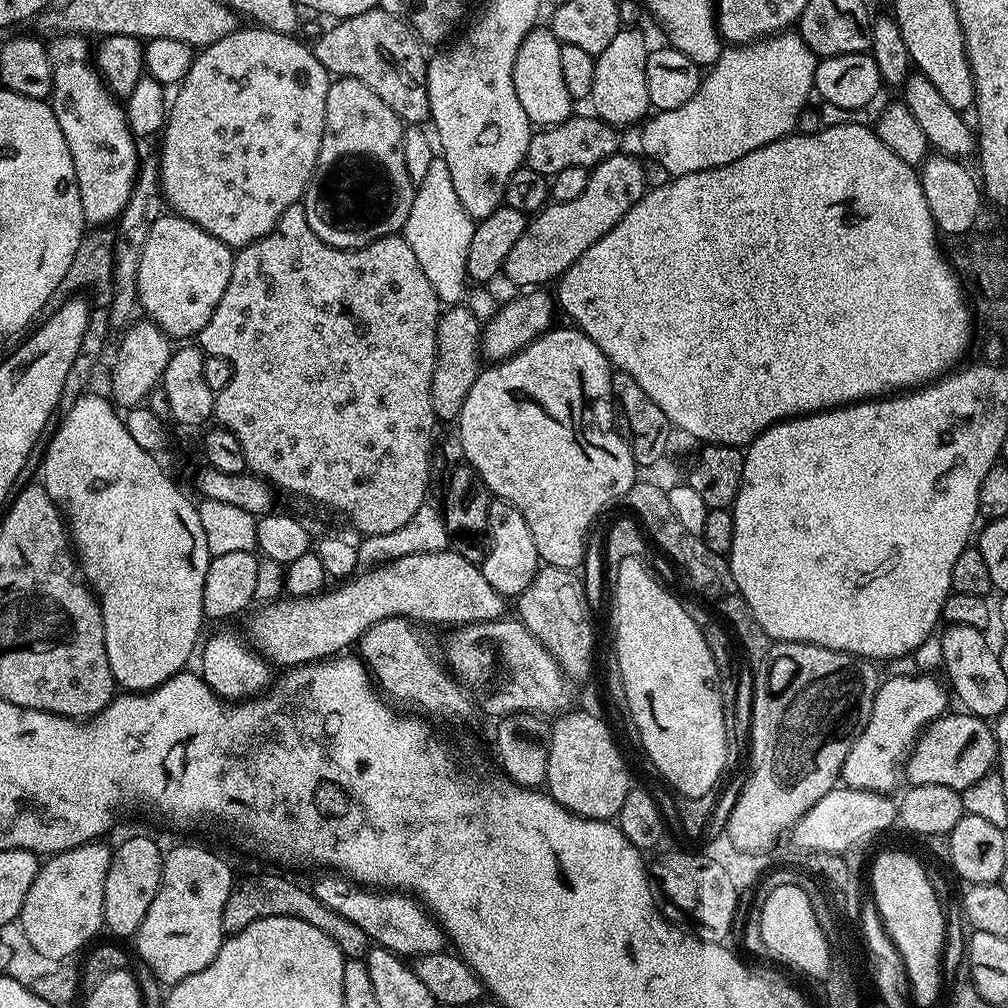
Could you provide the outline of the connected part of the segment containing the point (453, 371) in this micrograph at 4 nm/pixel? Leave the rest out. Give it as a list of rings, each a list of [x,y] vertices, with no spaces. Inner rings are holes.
[[[448,306],[441,311],[436,331],[434,378],[430,382],[430,402],[434,405],[437,421],[459,421],[462,406],[466,402],[466,394],[470,390],[470,386],[474,386],[476,377],[482,371],[482,364],[478,359],[478,341],[481,335],[481,317],[474,315],[471,308]],[[476,356],[478,361],[476,361]]]

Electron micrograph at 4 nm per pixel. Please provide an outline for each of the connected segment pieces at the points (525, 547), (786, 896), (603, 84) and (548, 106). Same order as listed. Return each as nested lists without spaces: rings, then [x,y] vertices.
[[[493,499],[488,505],[488,553],[484,555],[484,577],[505,598],[518,598],[530,586],[542,561],[534,546],[534,534],[526,526],[526,518],[510,502]]]
[[[796,885],[781,886],[758,909],[758,921],[767,955],[813,976],[818,982],[823,981],[831,970],[832,948],[822,926],[818,924],[818,917],[815,916],[814,906],[806,896],[806,891],[800,890]]]
[[[622,30],[594,57],[594,86],[590,97],[591,111],[605,120],[607,124],[621,126],[620,124],[636,124],[649,115],[650,105],[646,94],[646,58],[650,51],[639,31]]]
[[[551,27],[531,28],[518,46],[518,58],[514,58],[514,94],[526,110],[526,118],[540,128],[554,128],[574,115],[574,101],[570,90],[566,90],[566,78],[562,78],[561,42],[552,33]]]

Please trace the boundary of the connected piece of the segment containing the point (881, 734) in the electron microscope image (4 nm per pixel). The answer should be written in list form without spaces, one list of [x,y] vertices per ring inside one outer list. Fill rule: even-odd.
[[[915,674],[916,676],[892,676],[881,683],[874,698],[874,710],[870,710],[870,718],[862,730],[862,734],[854,742],[850,754],[846,754],[846,762],[840,771],[840,780],[846,787],[854,790],[874,791],[892,794],[896,787],[902,784],[902,773],[908,762],[908,753],[920,739],[920,733],[933,724],[940,716],[949,711],[950,692],[935,679],[932,674]]]

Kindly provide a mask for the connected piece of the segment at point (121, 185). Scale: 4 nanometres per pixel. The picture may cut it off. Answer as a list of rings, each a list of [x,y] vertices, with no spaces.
[[[64,34],[56,39],[60,40],[47,45],[52,63],[50,103],[74,158],[84,219],[89,225],[104,226],[110,222],[107,220],[115,221],[120,216],[131,196],[138,169],[138,140],[128,128],[121,101],[110,94],[90,59],[89,41],[80,34]]]

